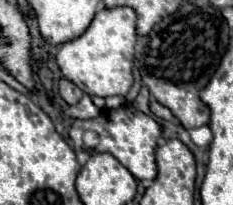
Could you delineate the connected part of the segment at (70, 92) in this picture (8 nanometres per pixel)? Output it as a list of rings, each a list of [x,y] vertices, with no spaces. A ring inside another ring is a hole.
[[[61,78],[61,80],[59,80],[59,94],[61,94],[61,98],[63,98],[67,104],[77,104],[79,98],[83,96],[81,88],[77,88],[77,86],[75,86],[71,80],[67,80],[67,78]]]

